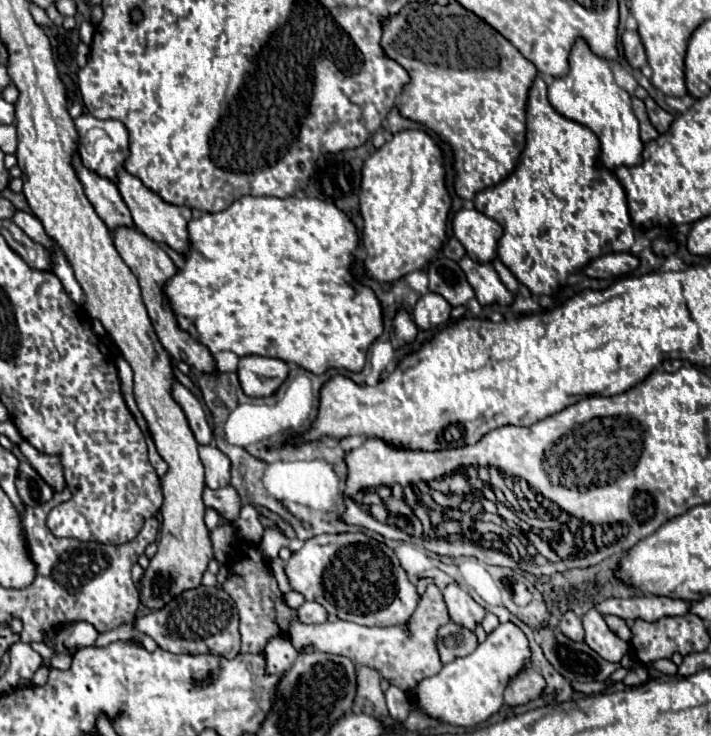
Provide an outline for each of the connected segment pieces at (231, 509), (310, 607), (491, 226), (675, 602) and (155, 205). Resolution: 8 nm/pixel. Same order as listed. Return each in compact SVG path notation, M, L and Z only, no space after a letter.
M226 485L222 489L206 489L204 491L204 503L206 507L214 507L228 523L234 523L240 515L240 495L236 491L236 487Z
M304 601L304 605L298 609L298 617L302 623L314 623L316 625L316 623L326 623L328 613L316 601Z
M460 209L454 215L452 229L456 239L464 245L468 257L474 257L474 261L492 263L498 255L502 227L484 213L476 209Z
M640 595L640 597L626 597L626 599L606 599L596 605L602 615L618 615L622 619L644 619L656 621L660 617L670 615L686 615L690 611L690 603L672 597L654 597L654 595Z
M120 169L120 173L118 173L118 191L124 197L138 231L148 235L158 245L168 245L174 251L178 251L180 255L186 255L186 249L190 247L190 237L186 233L186 225L192 219L192 211L188 207L178 207L178 205L170 205L170 203L162 201L154 191L146 189L140 179L136 179L134 175L130 175L124 169Z

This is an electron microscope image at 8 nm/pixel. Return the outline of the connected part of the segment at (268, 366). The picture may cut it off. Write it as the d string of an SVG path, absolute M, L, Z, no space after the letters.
M248 355L240 359L238 377L246 395L270 397L288 377L288 365L282 359Z

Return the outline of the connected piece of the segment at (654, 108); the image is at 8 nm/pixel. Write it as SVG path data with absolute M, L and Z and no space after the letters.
M652 97L644 99L644 103L646 103L648 115L650 115L650 121L654 123L654 127L656 127L660 133L666 133L666 131L670 129L670 123L672 123L674 115L672 115L672 113L668 113L666 109L662 109L662 107L652 99Z

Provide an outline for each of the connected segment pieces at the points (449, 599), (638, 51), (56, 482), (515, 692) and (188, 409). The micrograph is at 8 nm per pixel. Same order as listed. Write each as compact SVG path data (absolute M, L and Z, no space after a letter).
M452 583L444 589L444 601L450 613L450 619L458 625L464 625L468 629L476 629L478 623L482 623L486 611L482 605L478 605L458 583Z
M624 31L622 45L624 45L624 55L632 67L640 69L646 65L646 51L644 51L638 31Z
M22 441L22 453L30 461L30 465L38 471L38 475L54 489L54 493L60 493L64 489L66 483L64 483L64 475L62 475L60 457L40 453L28 441Z
M526 665L526 669L508 683L506 693L504 693L504 701L510 707L526 705L528 701L540 697L544 687L546 687L544 677L532 665Z
M176 381L174 387L172 387L172 393L174 393L174 399L182 405L186 417L188 417L188 423L198 439L200 445L210 445L212 443L212 429L206 421L206 411L204 411L204 405L180 383Z

